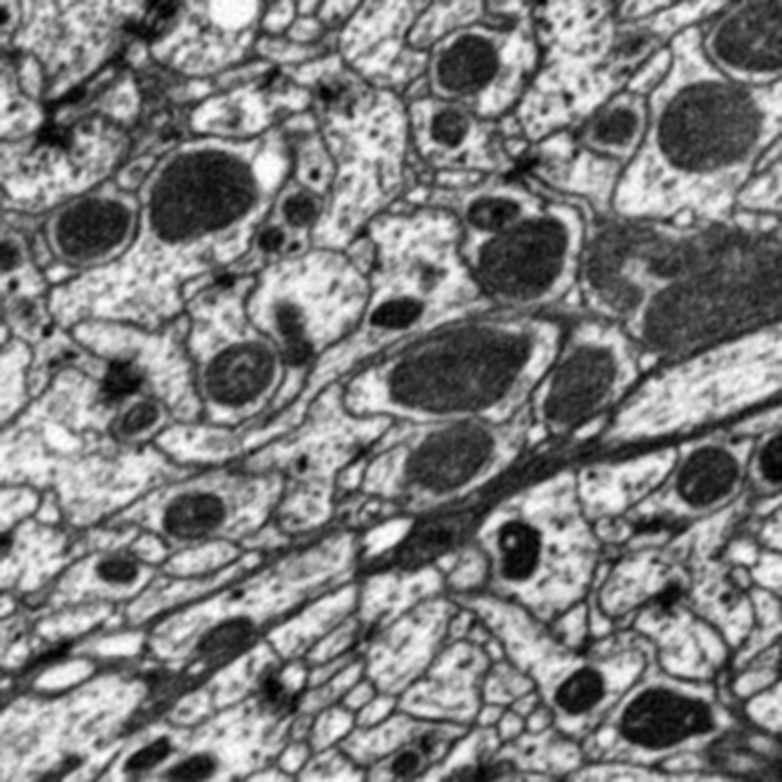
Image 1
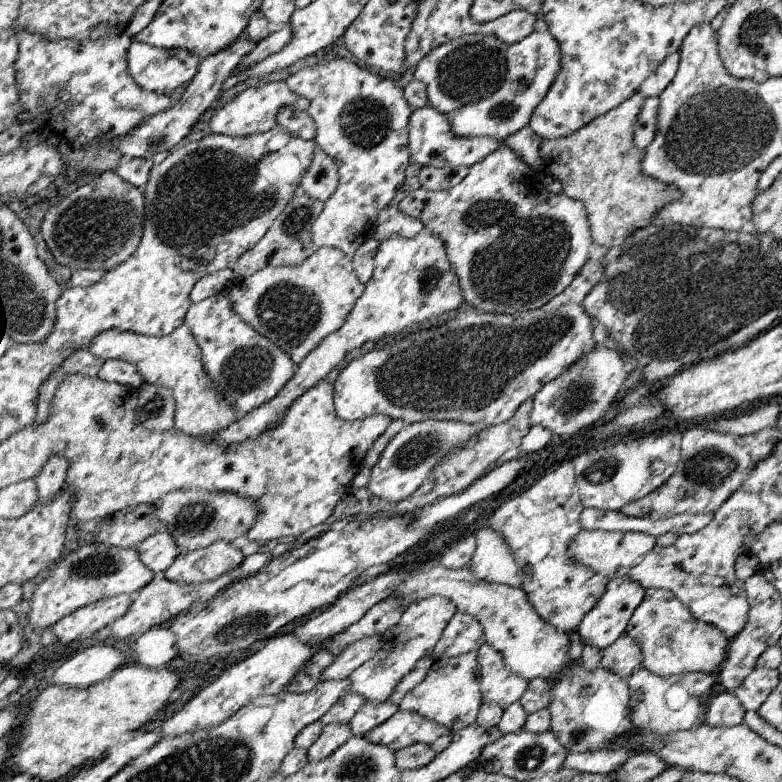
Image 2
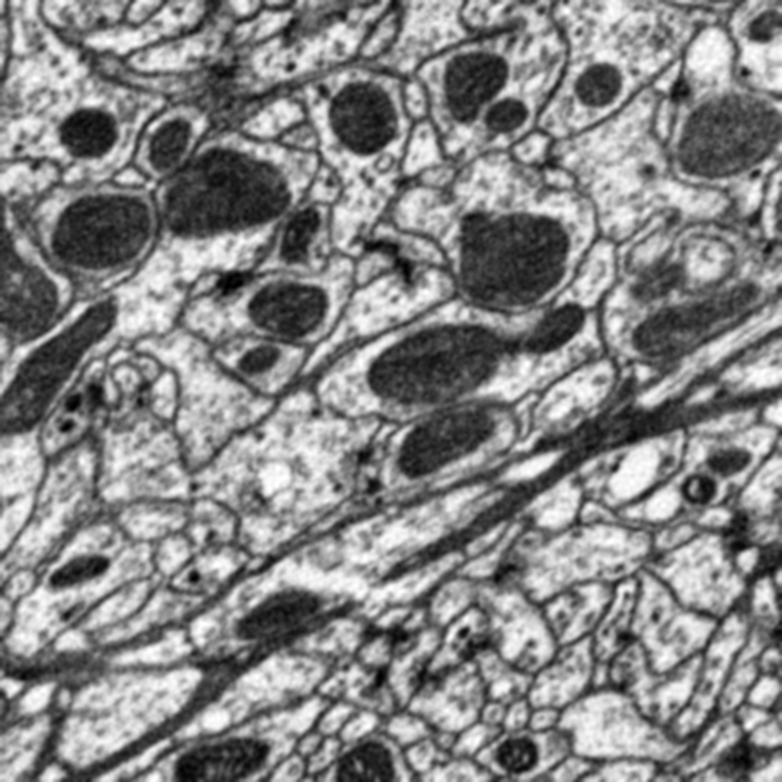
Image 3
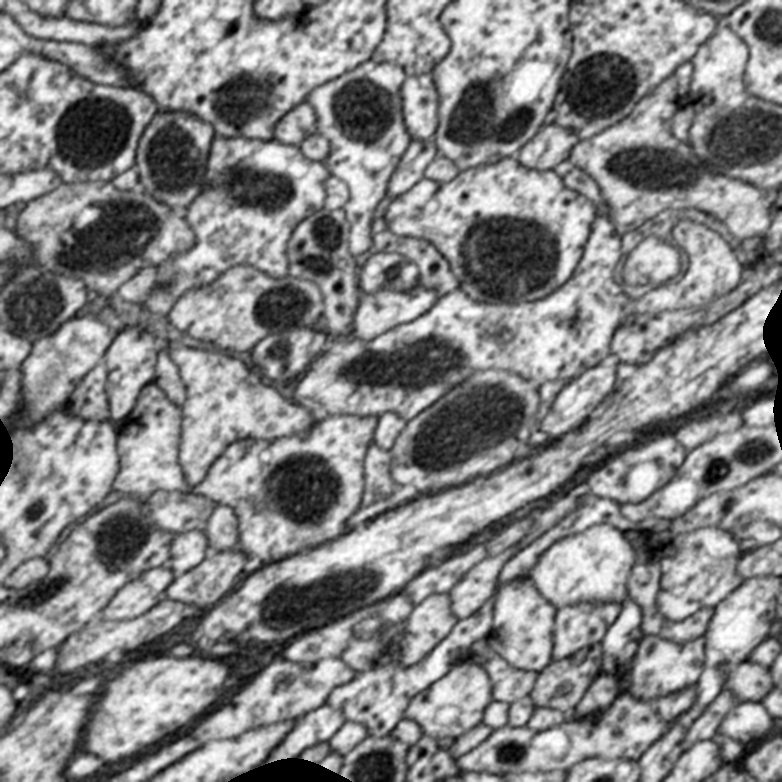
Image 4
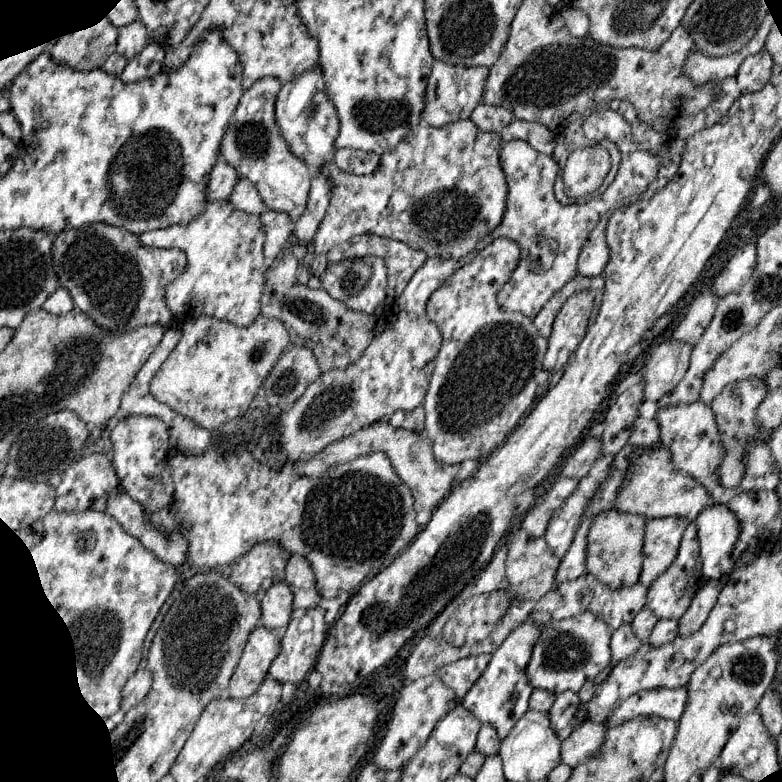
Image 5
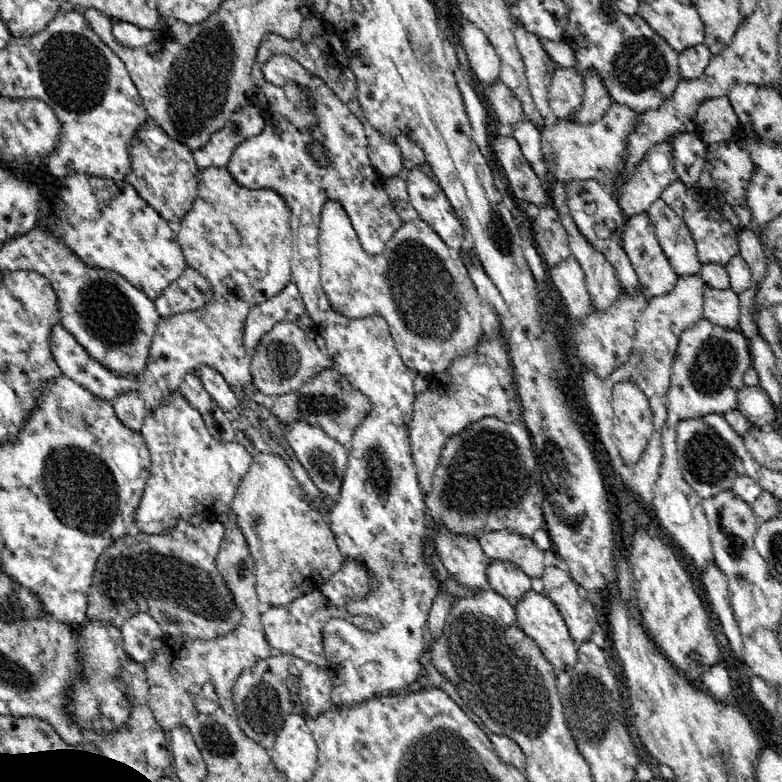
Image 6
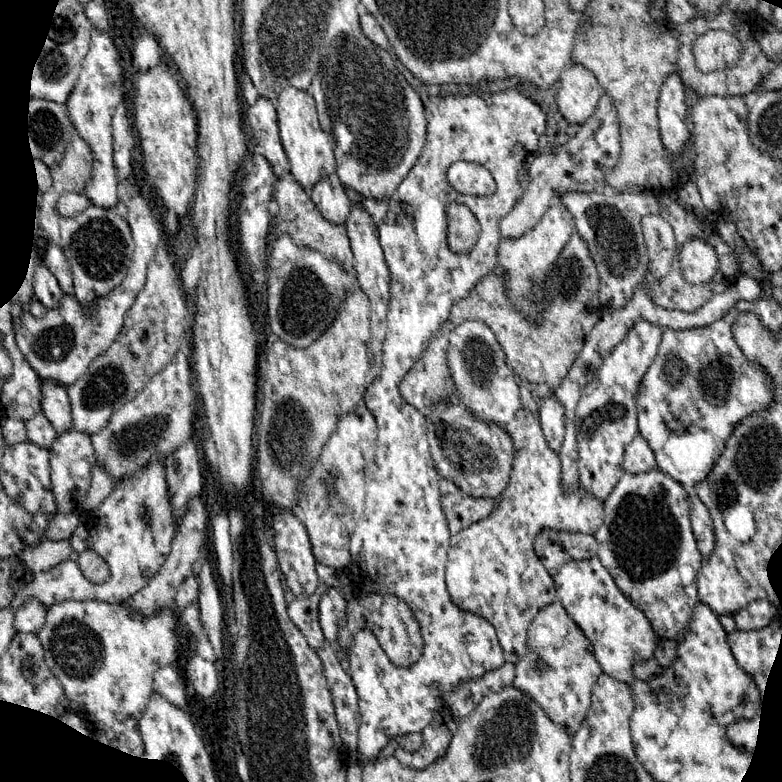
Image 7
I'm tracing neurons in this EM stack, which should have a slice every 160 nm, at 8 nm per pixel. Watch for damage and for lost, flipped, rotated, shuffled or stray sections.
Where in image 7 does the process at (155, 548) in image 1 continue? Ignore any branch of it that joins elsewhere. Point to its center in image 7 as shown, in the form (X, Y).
(331, 203)

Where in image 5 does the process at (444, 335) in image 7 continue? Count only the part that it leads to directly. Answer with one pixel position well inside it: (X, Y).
(340, 336)

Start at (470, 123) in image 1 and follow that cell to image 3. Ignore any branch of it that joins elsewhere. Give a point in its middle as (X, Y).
(425, 151)

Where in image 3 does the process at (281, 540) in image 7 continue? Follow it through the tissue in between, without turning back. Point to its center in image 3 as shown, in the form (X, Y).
(564, 407)

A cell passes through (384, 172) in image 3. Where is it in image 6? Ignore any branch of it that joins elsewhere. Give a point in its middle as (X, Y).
(73, 359)

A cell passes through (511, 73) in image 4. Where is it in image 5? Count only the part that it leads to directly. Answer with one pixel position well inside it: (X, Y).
(376, 58)

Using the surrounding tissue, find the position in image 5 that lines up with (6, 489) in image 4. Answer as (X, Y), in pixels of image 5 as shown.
(76, 633)

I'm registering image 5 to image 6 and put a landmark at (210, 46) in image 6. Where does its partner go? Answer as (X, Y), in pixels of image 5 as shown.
(594, 59)

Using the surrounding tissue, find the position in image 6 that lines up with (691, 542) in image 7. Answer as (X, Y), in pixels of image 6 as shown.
(62, 324)

